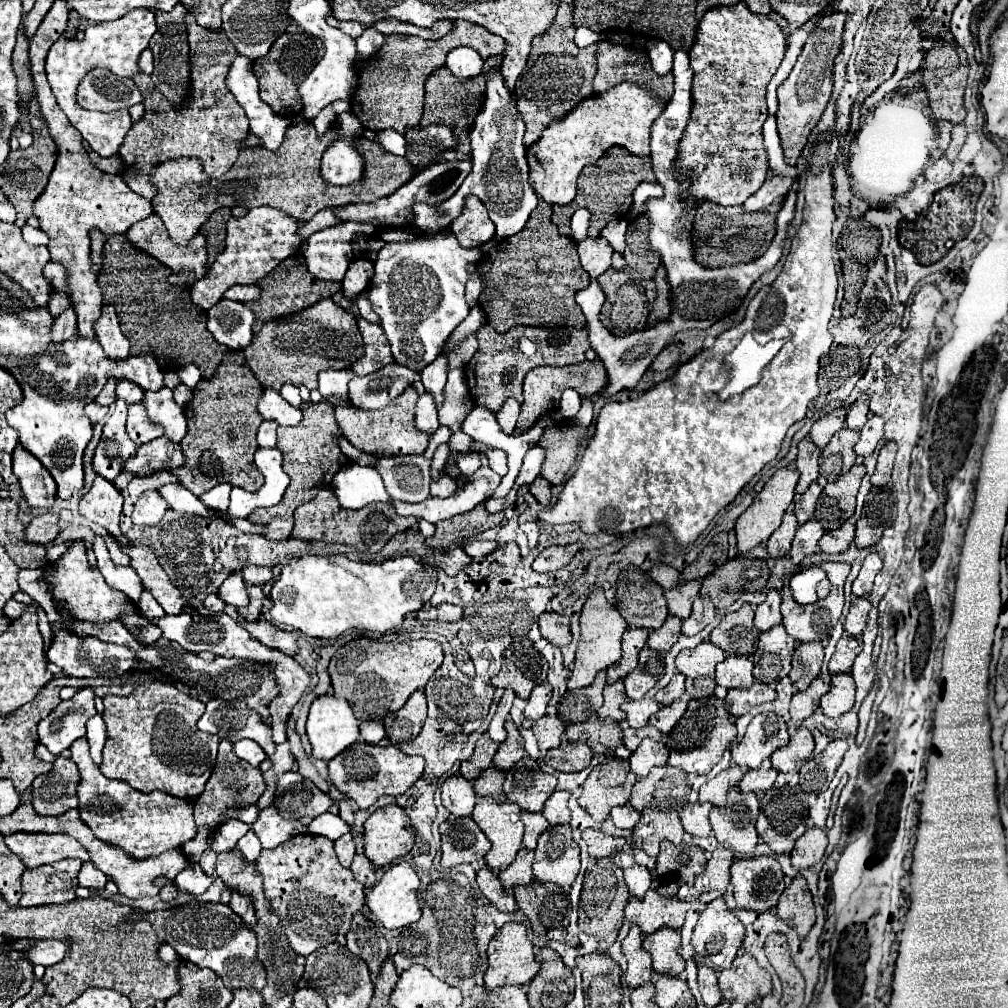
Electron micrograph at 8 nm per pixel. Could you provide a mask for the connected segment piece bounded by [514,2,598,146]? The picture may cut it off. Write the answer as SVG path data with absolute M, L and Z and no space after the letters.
M562 2L556 14L556 24L542 36L536 36L532 40L532 50L524 68L524 76L514 86L514 98L518 104L518 110L522 114L522 120L526 122L526 136L524 144L534 144L542 130L556 118L562 118L566 112L570 112L578 102L592 96L592 80L596 74L596 50L598 46L590 48L578 48L574 44L574 4Z

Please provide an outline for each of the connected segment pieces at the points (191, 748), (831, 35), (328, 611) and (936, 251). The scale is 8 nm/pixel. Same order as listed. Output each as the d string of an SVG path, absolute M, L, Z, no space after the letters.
M148 680L134 688L130 696L104 696L104 722L108 740L104 746L104 762L100 764L100 772L106 778L116 778L128 782L132 788L140 792L154 792L162 790L166 794L178 798L198 798L212 774L216 764L216 750L218 750L218 736L200 732L196 722L204 714L206 706L198 698L192 698L188 692L180 692L174 684Z
M832 12L828 16L822 16L814 30L810 32L806 46L802 48L802 54L798 56L796 66L792 68L790 76L778 86L778 134L780 134L780 144L784 150L784 160L786 164L796 164L798 156L812 132L812 128L818 124L830 94L832 94L832 68L834 68L834 58L840 54L842 46L842 32L846 24L846 12Z
M308 554L308 556L292 558L292 560L282 568L282 574L280 574L280 578L274 582L272 592L270 592L270 598L272 598L272 602L274 602L270 614L272 614L272 618L274 618L276 624L286 624L286 626L290 626L290 628L294 628L294 630L300 630L300 632L304 632L304 634L308 634L308 636L314 636L314 638L336 638L336 636L344 634L344 632L350 630L350 628L362 628L362 630L368 630L368 632L388 632L388 630L396 628L396 626L400 626L406 614L420 610L420 608L432 598L432 594L434 594L434 590L436 590L436 574L438 574L438 568L436 568L436 566L432 566L432 564L420 564L420 562L416 562L412 556L400 556L400 558L382 560L382 562L354 562L354 560L346 558L346 556L312 556L312 554Z
M968 176L958 184L938 190L928 210L918 214L914 220L898 222L898 234L896 234L898 244L914 252L916 260L924 266L938 262L960 238L964 238L970 232L974 222L974 208L982 190L984 190L984 182L978 176Z

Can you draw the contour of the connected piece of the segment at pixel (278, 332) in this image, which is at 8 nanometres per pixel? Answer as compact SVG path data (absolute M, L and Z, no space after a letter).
M324 298L300 312L268 320L254 336L252 344L244 348L244 354L262 388L280 390L282 384L294 384L314 390L320 370L346 368L350 362L364 356L364 344L354 314L336 306L330 298Z

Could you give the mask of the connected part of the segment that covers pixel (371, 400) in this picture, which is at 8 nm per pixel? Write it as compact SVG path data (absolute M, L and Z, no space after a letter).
M392 362L390 366L384 366L374 374L352 378L348 384L352 406L358 406L362 410L384 410L384 406L400 396L406 386L418 382L420 374L422 372L414 372L406 366L396 366L396 362Z

